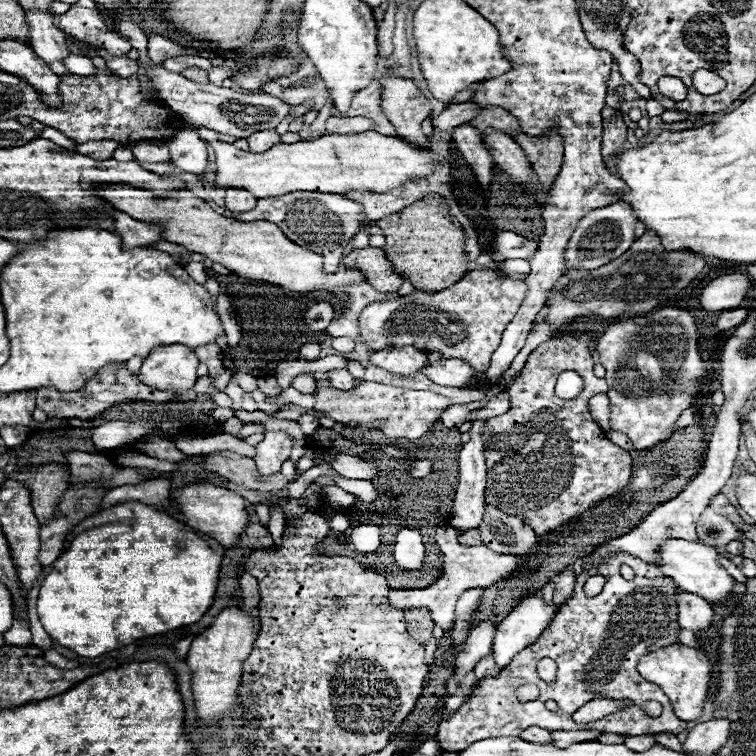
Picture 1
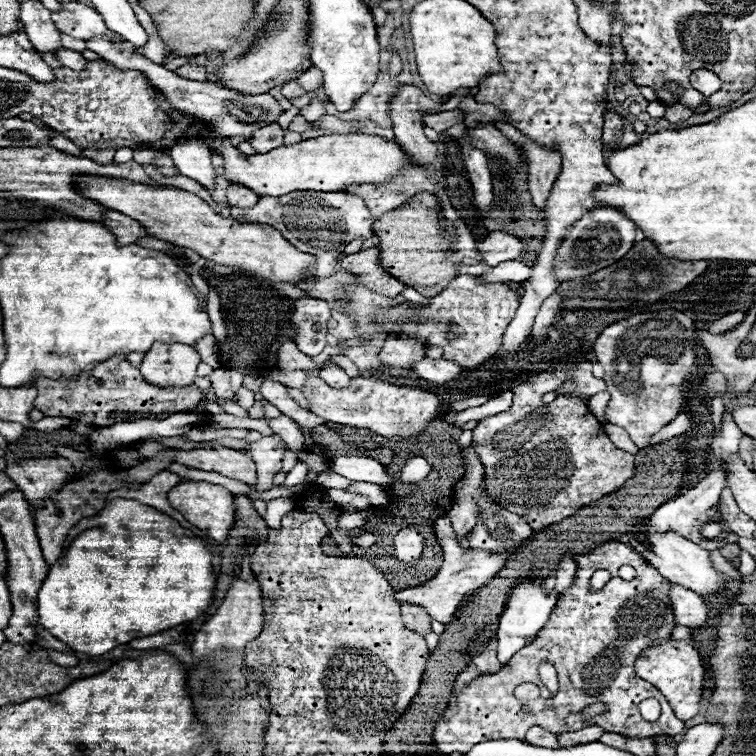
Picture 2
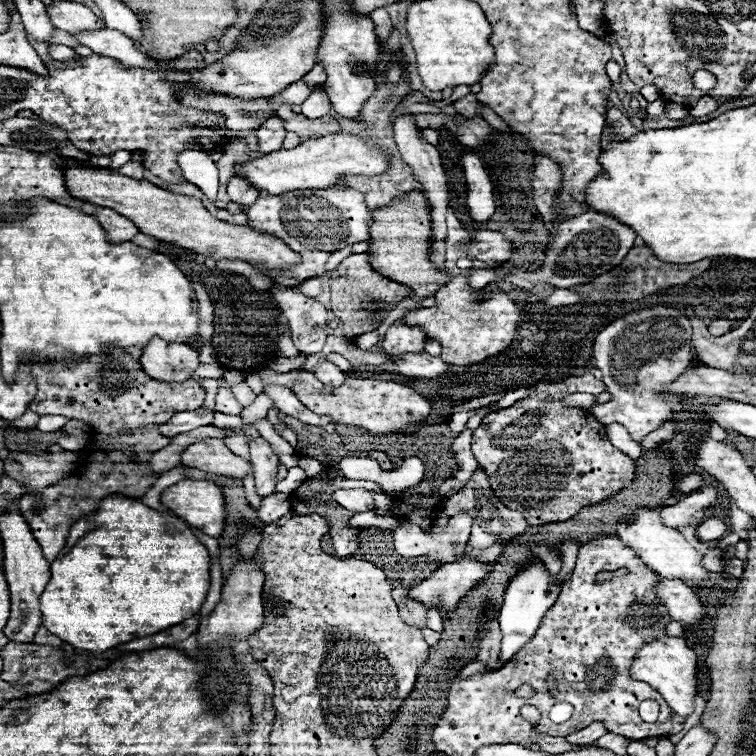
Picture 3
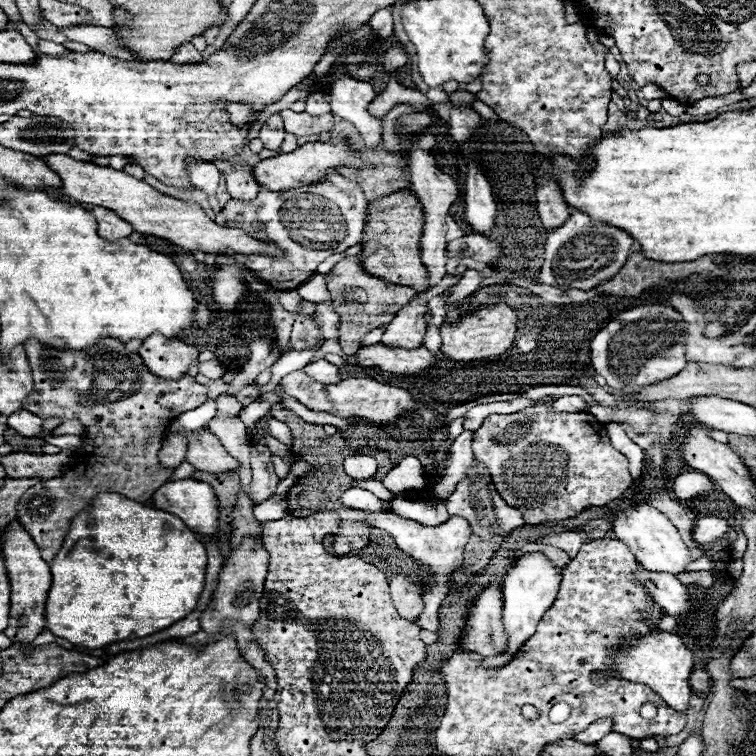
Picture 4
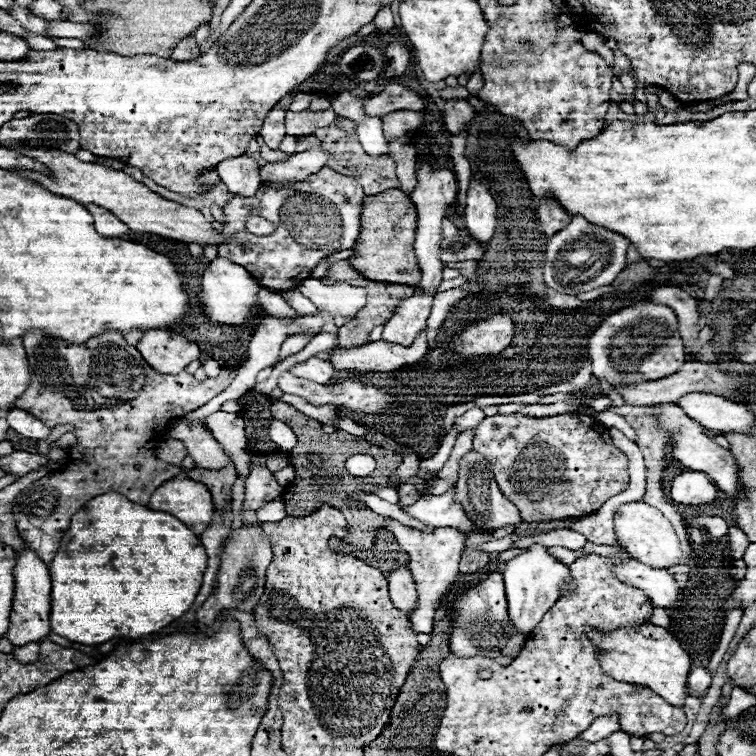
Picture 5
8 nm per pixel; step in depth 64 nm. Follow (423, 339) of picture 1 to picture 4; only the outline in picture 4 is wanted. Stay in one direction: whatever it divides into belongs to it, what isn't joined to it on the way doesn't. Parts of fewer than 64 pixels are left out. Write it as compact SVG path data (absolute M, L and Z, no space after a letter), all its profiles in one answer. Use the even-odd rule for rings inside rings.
M454 304L448 310L448 316L444 318L444 324L440 328L444 356L452 360L464 360L464 362L498 356L506 352L514 342L514 334L516 334L516 312L506 304L494 304L470 316L462 316L458 306Z

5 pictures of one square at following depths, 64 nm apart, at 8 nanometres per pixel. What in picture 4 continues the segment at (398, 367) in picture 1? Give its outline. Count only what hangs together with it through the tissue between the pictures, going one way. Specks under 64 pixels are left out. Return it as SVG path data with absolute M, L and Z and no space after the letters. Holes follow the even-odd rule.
M414 298L404 304L390 324L386 324L382 344L392 348L418 348L422 344L426 322L424 316L430 312L428 300Z

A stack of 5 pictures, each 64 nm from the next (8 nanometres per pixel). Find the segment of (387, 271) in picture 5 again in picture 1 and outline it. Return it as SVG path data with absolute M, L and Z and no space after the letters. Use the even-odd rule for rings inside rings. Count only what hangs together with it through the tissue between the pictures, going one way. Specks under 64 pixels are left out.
M422 198L416 204L377 221L386 239L383 250L394 252L394 256L388 256L394 272L398 272L402 278L408 278L416 290L444 290L456 284L456 280L468 272L468 260L462 252L466 234L446 212L448 208L444 202L426 204L426 198Z

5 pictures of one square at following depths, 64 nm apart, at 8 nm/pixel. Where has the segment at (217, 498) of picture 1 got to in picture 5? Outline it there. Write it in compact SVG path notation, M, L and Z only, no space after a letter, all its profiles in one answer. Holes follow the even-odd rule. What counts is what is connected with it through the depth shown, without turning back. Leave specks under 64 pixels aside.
M180 476L158 486L148 506L152 510L162 510L176 516L196 534L202 534L208 528L214 514L214 502L208 488Z

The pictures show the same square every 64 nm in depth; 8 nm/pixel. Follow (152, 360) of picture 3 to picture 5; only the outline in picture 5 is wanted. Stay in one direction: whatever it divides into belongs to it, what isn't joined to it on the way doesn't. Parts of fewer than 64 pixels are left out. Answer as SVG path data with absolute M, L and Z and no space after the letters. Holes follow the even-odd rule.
M160 330L144 332L136 348L144 356L144 360L160 374L178 374L200 356L200 348L196 342Z

